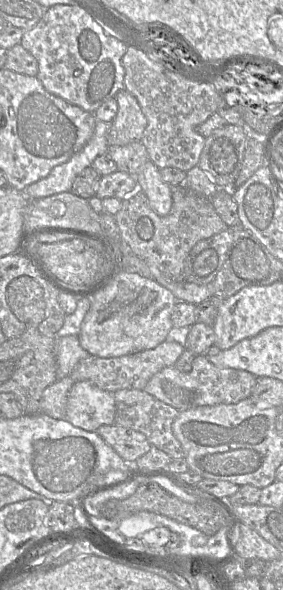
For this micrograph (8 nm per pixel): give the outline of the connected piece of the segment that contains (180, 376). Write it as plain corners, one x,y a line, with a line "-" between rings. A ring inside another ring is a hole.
196,355
189,372
181,372
170,366
156,373
147,383
144,391
176,408
179,412
217,404
237,403
251,397
257,377
245,370
217,367
205,355

